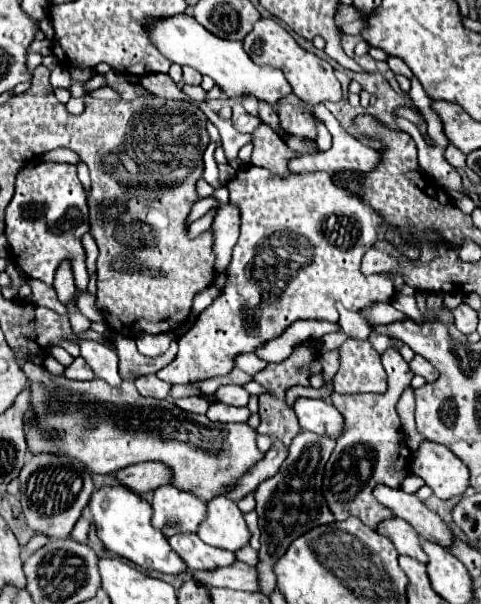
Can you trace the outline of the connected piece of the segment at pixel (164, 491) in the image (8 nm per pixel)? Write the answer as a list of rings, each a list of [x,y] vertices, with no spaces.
[[[170,484],[160,486],[154,492],[152,510],[152,522],[164,532],[166,538],[196,532],[206,518],[206,504],[200,498],[188,496],[188,492],[180,492]]]

